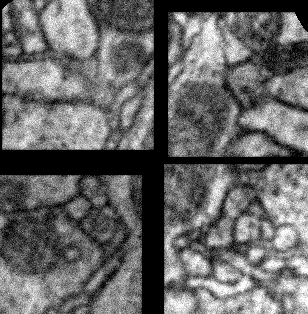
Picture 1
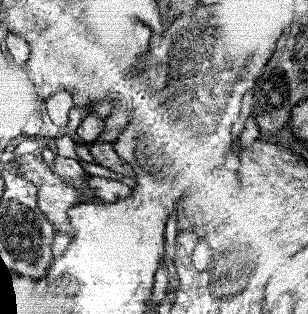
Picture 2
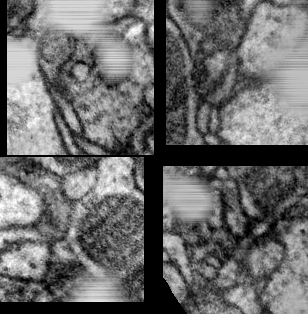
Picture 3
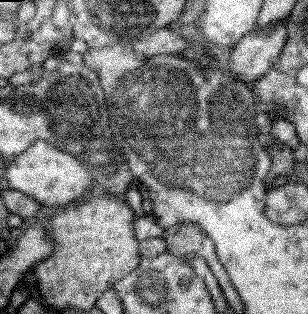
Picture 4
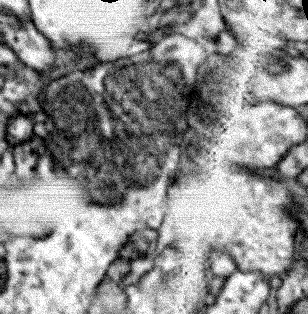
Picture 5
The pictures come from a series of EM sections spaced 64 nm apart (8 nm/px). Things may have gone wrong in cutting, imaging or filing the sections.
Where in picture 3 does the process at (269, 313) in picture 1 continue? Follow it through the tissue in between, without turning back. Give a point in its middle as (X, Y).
(245, 296)

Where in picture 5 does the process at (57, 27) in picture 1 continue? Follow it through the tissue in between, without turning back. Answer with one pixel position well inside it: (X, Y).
(258, 139)

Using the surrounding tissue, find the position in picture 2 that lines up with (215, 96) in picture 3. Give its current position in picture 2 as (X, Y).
(253, 129)

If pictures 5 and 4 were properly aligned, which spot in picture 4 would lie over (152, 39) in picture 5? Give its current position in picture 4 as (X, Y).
(141, 42)

